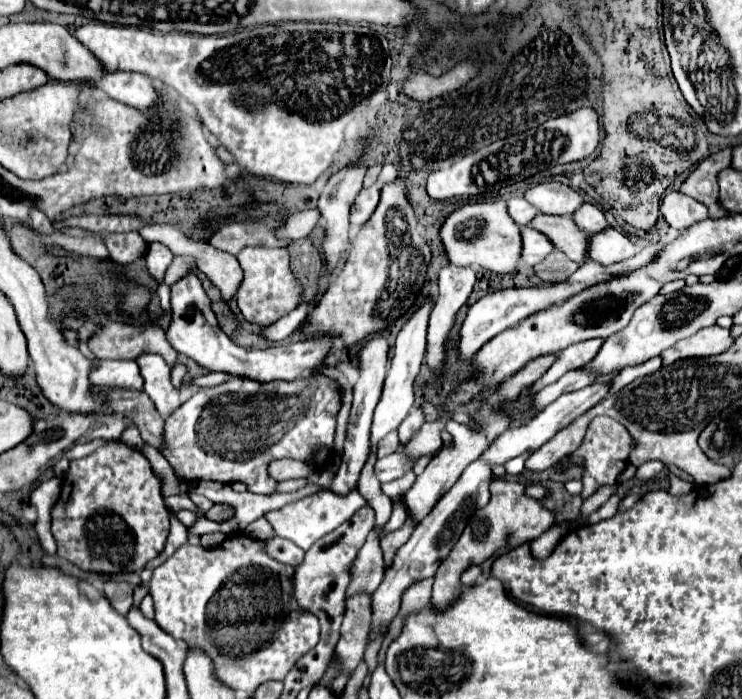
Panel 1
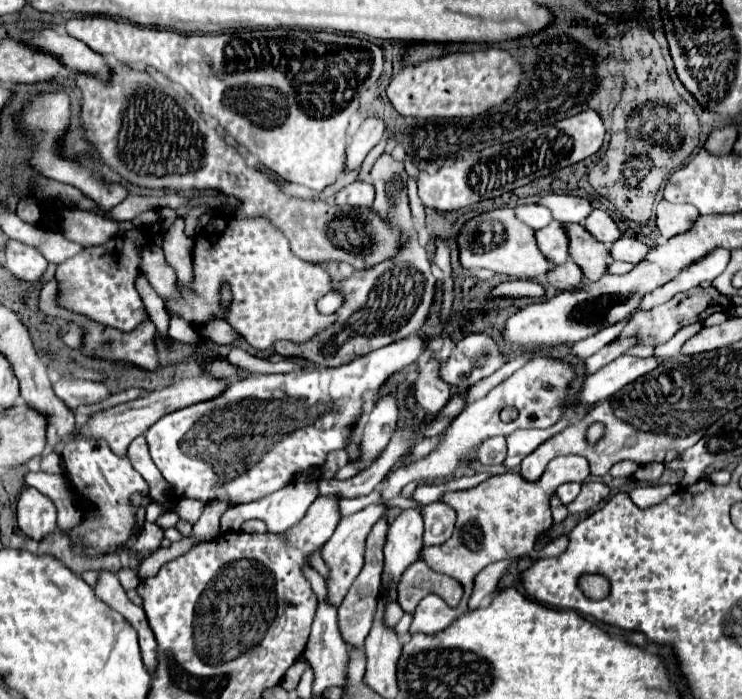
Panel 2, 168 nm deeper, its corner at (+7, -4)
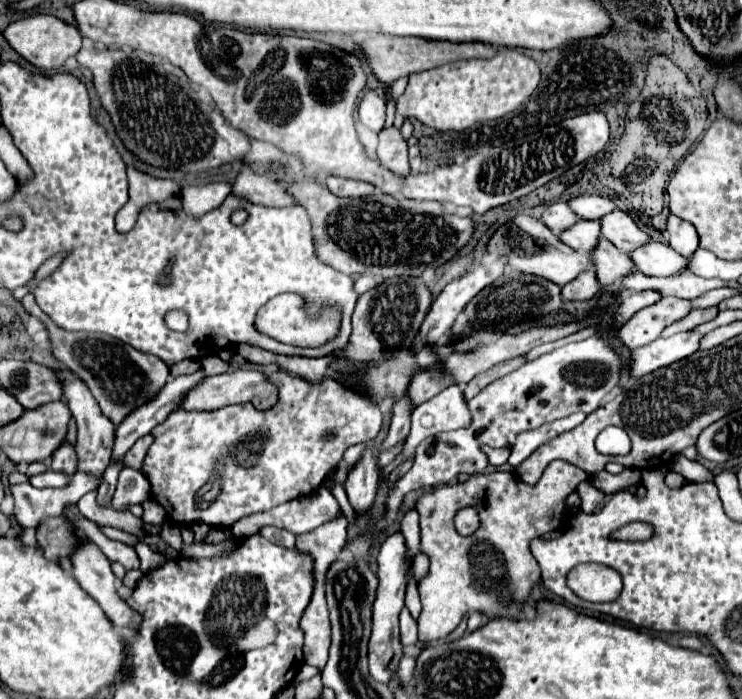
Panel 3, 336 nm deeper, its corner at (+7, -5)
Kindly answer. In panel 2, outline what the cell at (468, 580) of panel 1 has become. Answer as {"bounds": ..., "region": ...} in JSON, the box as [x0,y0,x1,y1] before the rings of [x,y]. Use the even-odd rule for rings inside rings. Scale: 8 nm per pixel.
{"bounds":[469,559,515,609],"region":[[[505,559],[499,563],[493,563],[489,567],[485,567],[477,577],[475,577],[475,587],[473,587],[473,595],[469,599],[469,609],[477,609],[483,605],[483,601],[487,597],[491,597],[493,589],[497,587],[499,579],[503,577],[503,573],[507,571],[507,567],[513,563],[515,559]]]}

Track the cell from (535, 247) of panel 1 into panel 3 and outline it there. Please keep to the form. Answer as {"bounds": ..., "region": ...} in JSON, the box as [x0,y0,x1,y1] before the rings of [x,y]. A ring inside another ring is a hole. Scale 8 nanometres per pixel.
{"bounds":[559,220,601,252],"region":[[[579,220],[577,224],[573,224],[573,228],[567,228],[559,234],[561,242],[577,252],[591,252],[599,236],[601,236],[599,222],[591,222],[591,220]]]}

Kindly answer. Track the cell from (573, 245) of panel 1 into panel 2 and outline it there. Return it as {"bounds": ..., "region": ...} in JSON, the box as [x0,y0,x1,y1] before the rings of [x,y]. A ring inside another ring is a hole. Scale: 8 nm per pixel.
{"bounds":[565,223,611,281],"region":[[[567,223],[565,227],[567,227],[569,239],[571,239],[569,253],[575,259],[575,263],[583,269],[583,273],[589,281],[601,279],[601,275],[609,267],[609,257],[611,257],[607,245],[593,239],[593,235],[589,235],[589,231],[583,225]]]}

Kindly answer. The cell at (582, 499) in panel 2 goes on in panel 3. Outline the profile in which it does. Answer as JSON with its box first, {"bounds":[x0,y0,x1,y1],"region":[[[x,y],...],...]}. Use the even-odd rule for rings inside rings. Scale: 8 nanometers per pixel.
{"bounds":[577,482,605,514],"region":[[[581,482],[579,488],[577,488],[577,494],[581,496],[581,510],[585,514],[595,512],[599,508],[599,504],[603,502],[603,498],[605,498],[605,494],[601,490],[593,488],[591,482]]]}

